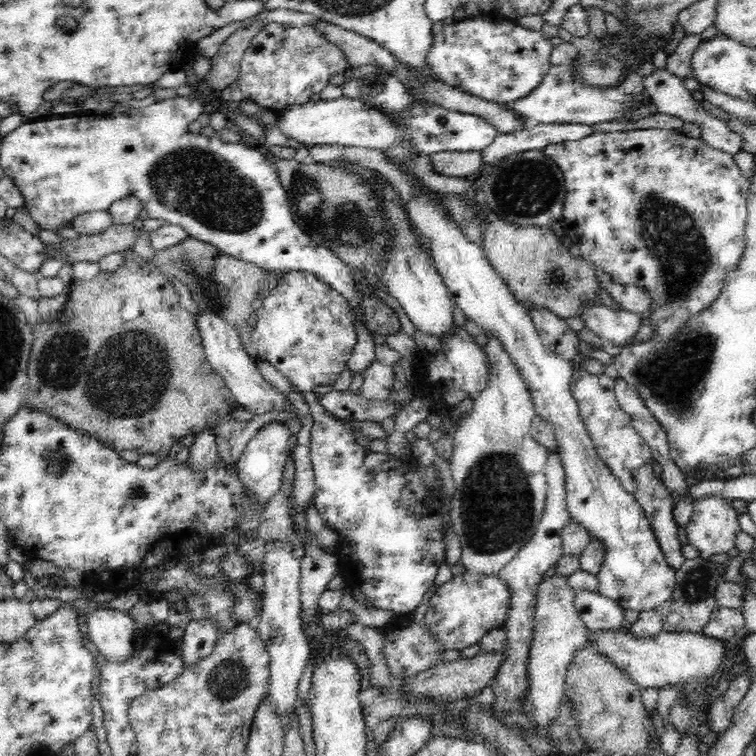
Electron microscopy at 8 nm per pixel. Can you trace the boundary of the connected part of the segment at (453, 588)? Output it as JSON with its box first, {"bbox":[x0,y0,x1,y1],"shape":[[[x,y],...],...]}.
{"bbox":[423,570,512,651],"shape":[[[466,570],[464,573],[453,576],[436,589],[429,600],[430,606],[424,616],[423,624],[432,628],[437,640],[441,641],[439,644],[442,644],[445,650],[462,651],[469,646],[479,644],[490,630],[503,628],[509,617],[509,611],[512,610],[511,597],[512,594],[506,586],[505,579],[501,579],[498,575],[471,573]]]}

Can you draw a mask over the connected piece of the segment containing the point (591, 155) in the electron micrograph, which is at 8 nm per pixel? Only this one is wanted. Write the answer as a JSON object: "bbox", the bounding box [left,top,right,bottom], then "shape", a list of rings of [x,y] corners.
{"bbox":[542,130,750,339],"shape":[[[632,130],[615,132],[594,132],[583,141],[562,142],[548,146],[542,150],[546,157],[552,160],[565,177],[567,196],[560,222],[563,224],[566,236],[572,240],[577,252],[594,262],[604,273],[612,277],[612,281],[623,285],[640,285],[650,291],[652,304],[650,304],[649,320],[653,327],[653,337],[670,339],[680,327],[690,318],[698,314],[714,302],[720,294],[728,274],[738,269],[745,248],[745,228],[748,218],[748,199],[750,179],[739,170],[733,155],[709,146],[701,138],[688,138],[682,130]]]}

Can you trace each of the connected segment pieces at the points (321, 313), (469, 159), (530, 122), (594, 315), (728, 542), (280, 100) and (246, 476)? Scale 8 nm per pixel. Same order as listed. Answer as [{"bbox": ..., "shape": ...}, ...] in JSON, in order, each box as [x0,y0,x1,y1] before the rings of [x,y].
[{"bbox":[251,271,357,392],"shape":[[[288,271],[282,274],[282,278],[255,310],[257,319],[251,337],[258,350],[258,360],[269,362],[287,378],[294,390],[300,392],[311,391],[316,386],[333,385],[338,380],[357,345],[357,330],[349,302],[334,287],[314,274]]]},{"bbox":[430,151,485,178],"shape":[[[443,151],[430,156],[434,171],[448,177],[465,178],[477,171],[485,163],[481,151]]]},{"bbox":[504,65,650,128],"shape":[[[552,65],[546,73],[540,86],[534,89],[528,97],[512,104],[504,105],[514,111],[526,121],[527,128],[533,128],[540,124],[602,124],[602,122],[618,122],[626,116],[632,116],[634,112],[640,112],[642,108],[648,108],[650,96],[645,92],[643,78],[634,73],[628,74],[622,84],[616,88],[598,86],[592,89],[590,86],[574,82],[571,77],[571,66]]]},{"bbox":[581,304,642,347],"shape":[[[602,304],[586,308],[581,313],[581,318],[588,330],[620,347],[630,344],[630,340],[634,340],[638,328],[642,326],[642,314],[626,312],[622,309],[616,312]]]},{"bbox":[685,495,740,558],"shape":[[[707,495],[706,498],[693,501],[691,520],[685,524],[688,544],[700,551],[700,556],[706,558],[712,554],[724,554],[732,550],[736,544],[736,536],[740,530],[739,512],[734,509],[732,501],[721,495]]]},{"bbox":[237,22,348,111],"shape":[[[269,22],[251,38],[250,46],[244,51],[237,84],[244,99],[255,102],[259,108],[277,111],[312,100],[330,84],[328,79],[332,75],[346,70],[348,62],[344,53],[320,36],[312,24],[288,28]]]},{"bbox":[237,422,293,501],"shape":[[[270,422],[258,430],[248,441],[244,452],[237,460],[237,469],[240,471],[241,481],[248,487],[249,493],[256,498],[269,501],[280,488],[282,484],[282,472],[284,464],[290,456],[293,435],[287,426],[282,423]]]}]

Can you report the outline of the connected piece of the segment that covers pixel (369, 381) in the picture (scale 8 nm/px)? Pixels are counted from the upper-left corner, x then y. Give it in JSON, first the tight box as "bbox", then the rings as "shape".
{"bbox":[360,358,394,402],"shape":[[[374,358],[374,362],[366,368],[363,376],[363,385],[360,388],[360,394],[368,400],[376,402],[386,402],[390,400],[392,395],[392,385],[394,384],[394,371],[388,364],[378,362]]]}

